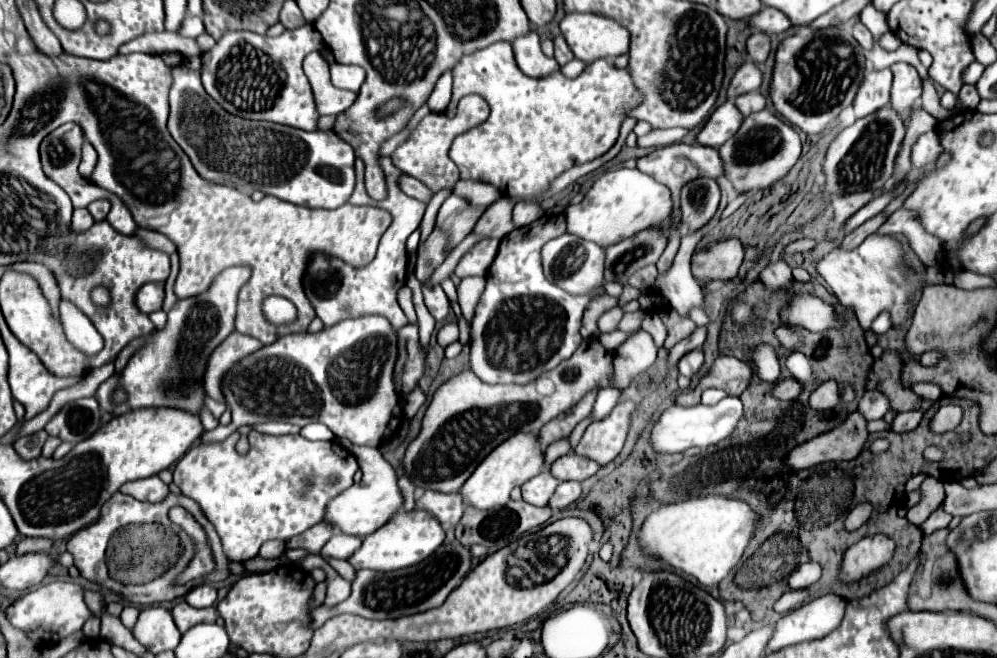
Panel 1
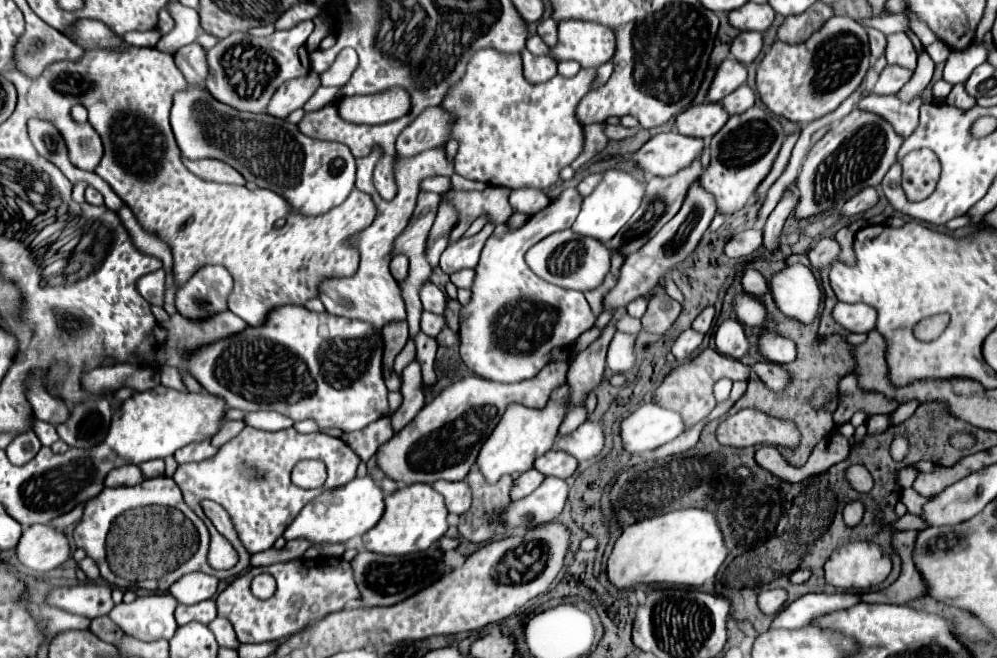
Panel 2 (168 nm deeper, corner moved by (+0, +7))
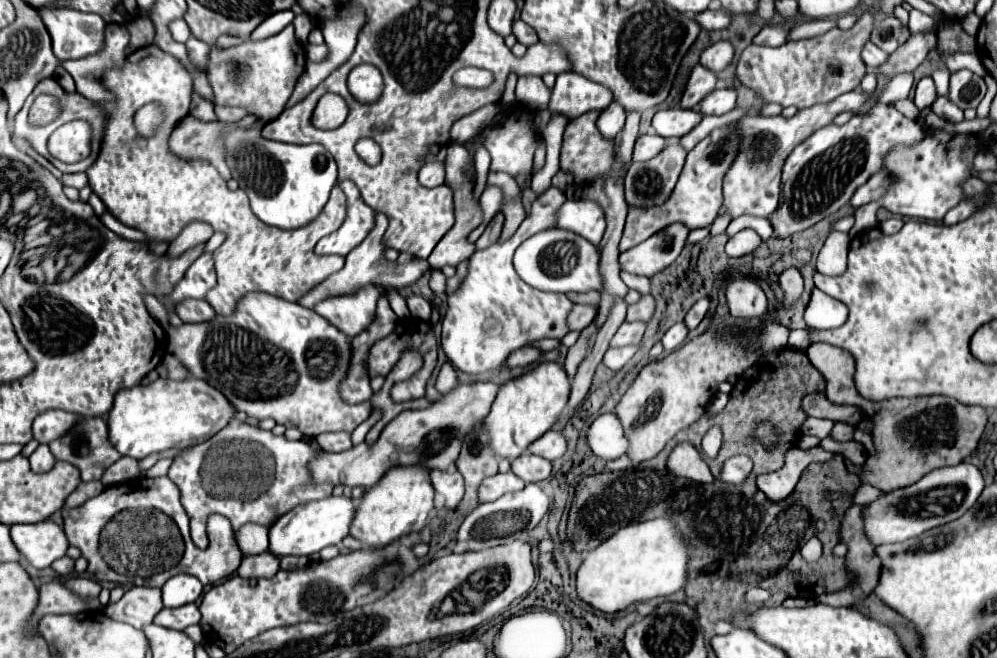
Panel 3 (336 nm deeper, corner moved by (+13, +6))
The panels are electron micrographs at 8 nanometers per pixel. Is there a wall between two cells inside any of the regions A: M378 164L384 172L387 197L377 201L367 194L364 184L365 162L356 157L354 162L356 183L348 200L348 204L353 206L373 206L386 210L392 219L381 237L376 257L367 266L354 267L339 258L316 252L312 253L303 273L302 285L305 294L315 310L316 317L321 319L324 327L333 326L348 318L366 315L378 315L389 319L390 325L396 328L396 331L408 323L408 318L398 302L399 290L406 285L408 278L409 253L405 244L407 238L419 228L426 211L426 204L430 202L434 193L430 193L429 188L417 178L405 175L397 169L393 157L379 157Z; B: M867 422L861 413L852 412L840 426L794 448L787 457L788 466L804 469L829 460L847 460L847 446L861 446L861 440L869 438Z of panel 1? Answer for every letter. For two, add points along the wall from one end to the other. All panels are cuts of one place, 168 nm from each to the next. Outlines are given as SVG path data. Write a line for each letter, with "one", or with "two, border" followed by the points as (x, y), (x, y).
A: two, border (402, 174), (397, 178), (398, 186), (403, 192), (419, 199), (425, 205)
B: one

